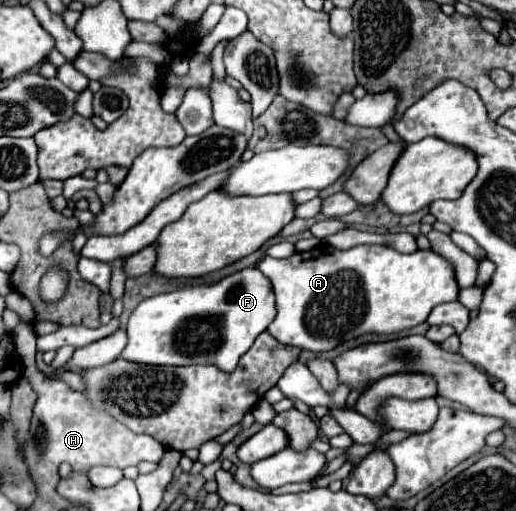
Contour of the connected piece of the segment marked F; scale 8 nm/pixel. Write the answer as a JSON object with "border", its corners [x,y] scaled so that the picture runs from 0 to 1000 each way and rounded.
{"border":[[[473,524],[430,544],[407,560],[368,560],[349,564],[326,575],[306,575],[283,583],[267,595],[256,611],[244,654],[248,677],[236,689],[236,701],[264,712],[295,712],[295,716],[368,716],[368,712],[415,712],[434,728],[450,728],[469,693],[492,673],[496,658],[523,638],[527,622],[535,618],[531,603],[531,568],[527,552],[500,524]]]}

